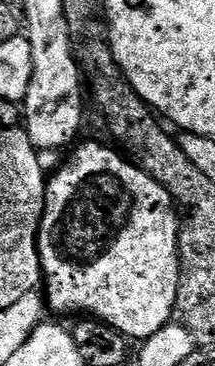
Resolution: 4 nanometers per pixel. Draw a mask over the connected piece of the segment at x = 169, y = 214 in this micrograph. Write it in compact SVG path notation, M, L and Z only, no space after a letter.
M83 144L68 158L67 164L60 163L48 179L45 210L43 220L39 224L39 257L43 267L42 283L45 288L47 284L45 304L50 311L52 308L55 312L83 312L79 314L102 320L104 324L116 328L132 341L142 342L148 340L153 334L157 334L157 330L172 323L177 312L175 299L179 289L179 221L181 217L175 207L175 199L153 177L143 171L138 163L131 161L130 164L127 161L130 159L126 155L120 154L114 147L111 148L106 148L103 144Z

